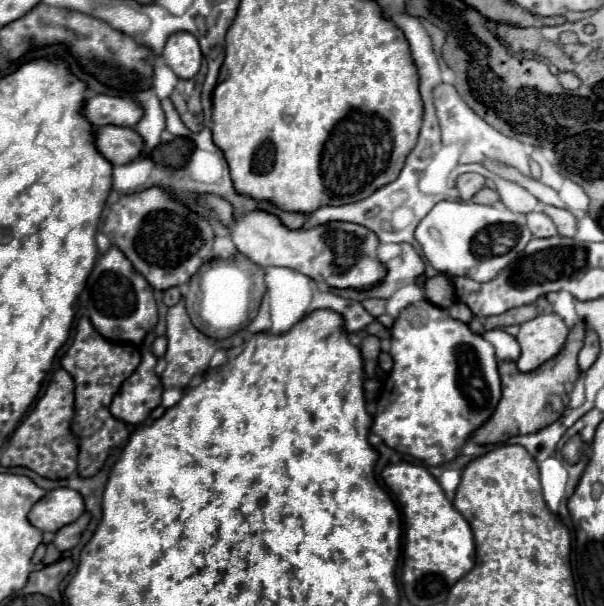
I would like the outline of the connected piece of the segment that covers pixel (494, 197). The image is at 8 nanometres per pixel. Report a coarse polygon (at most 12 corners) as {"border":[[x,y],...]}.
{"border":[[483,188],[473,196],[477,204],[495,204],[499,194],[491,188]]}

